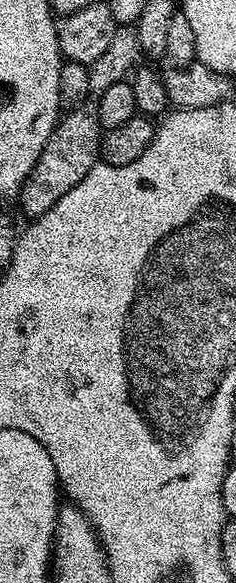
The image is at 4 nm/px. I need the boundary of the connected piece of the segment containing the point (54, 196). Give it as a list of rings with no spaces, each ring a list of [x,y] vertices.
[[[119,25],[112,35],[109,46],[104,50],[104,54],[96,59],[96,63],[88,67],[87,98],[80,104],[71,106],[59,118],[48,143],[41,149],[40,159],[30,172],[30,178],[22,184],[18,203],[21,203],[23,211],[30,216],[30,219],[40,218],[46,214],[64,194],[67,194],[72,187],[76,187],[76,184],[84,179],[88,171],[94,168],[101,150],[101,138],[104,133],[99,122],[97,101],[112,83],[125,80],[131,72],[130,65],[137,66],[139,64],[137,61],[143,60],[143,57],[137,28],[134,25]]]

